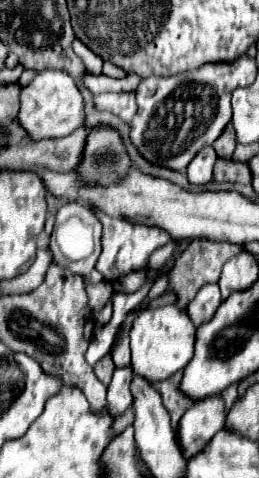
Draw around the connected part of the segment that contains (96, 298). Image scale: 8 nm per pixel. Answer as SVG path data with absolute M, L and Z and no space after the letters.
M86 279L86 291L88 291L90 307L92 307L94 313L98 313L98 311L106 305L106 301L110 301L110 297L112 297L112 285L106 283L106 281L92 285L92 283Z

